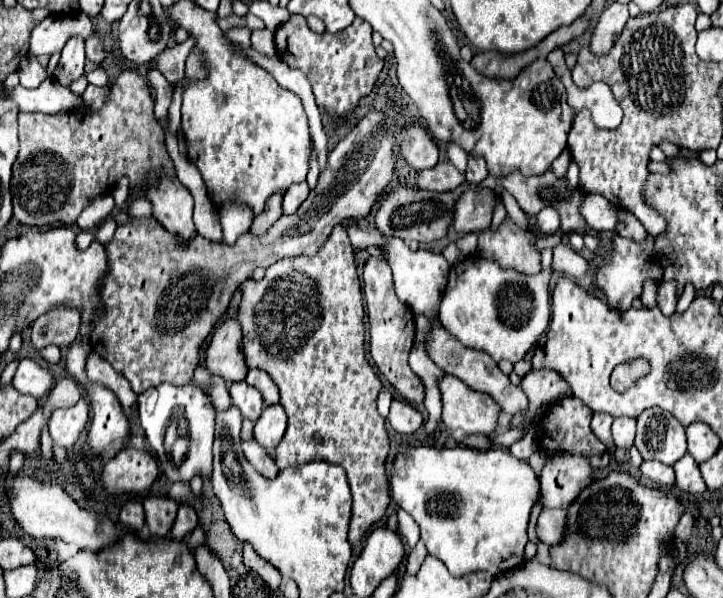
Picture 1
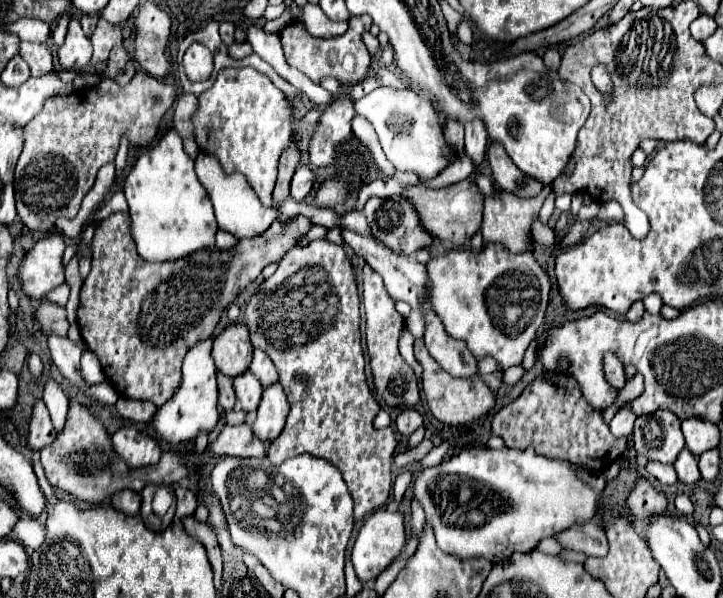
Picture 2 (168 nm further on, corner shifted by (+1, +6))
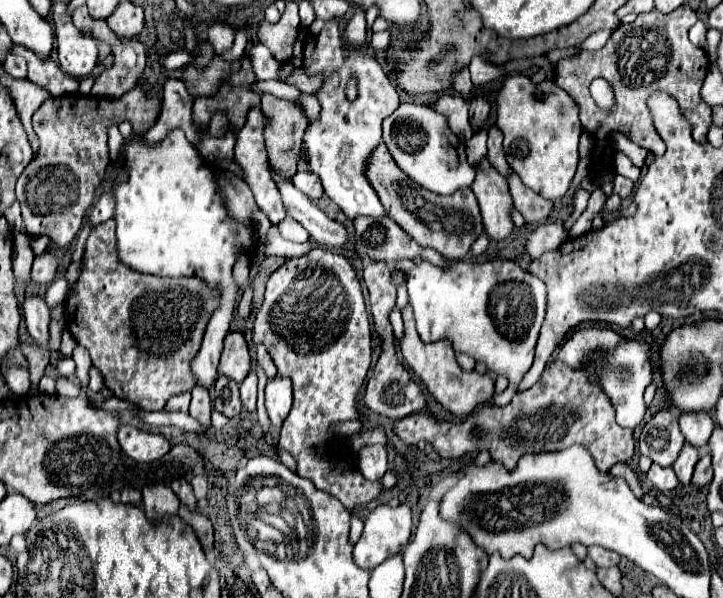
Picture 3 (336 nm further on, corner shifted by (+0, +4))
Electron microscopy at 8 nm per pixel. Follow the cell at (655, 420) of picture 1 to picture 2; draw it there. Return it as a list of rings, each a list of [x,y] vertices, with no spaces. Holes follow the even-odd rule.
[[[658,409],[636,417],[634,449],[640,455],[660,463],[674,463],[684,445],[680,419],[672,411]]]

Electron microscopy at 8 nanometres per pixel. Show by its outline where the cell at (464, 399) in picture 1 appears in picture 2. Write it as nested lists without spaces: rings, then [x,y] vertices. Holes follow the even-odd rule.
[[[422,339],[414,343],[414,355],[420,361],[420,365],[424,367],[422,389],[426,393],[426,403],[438,421],[446,425],[470,425],[478,421],[480,417],[484,417],[496,405],[494,393],[486,387],[486,383],[478,375],[470,379],[456,379],[450,373],[446,373],[444,369],[440,369],[440,365],[436,365],[436,361],[432,361],[430,353],[424,349]]]

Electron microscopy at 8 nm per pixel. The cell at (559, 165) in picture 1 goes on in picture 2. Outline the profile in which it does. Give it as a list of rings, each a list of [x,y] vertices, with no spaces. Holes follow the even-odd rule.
[[[552,184],[544,186],[542,192],[534,199],[520,199],[512,193],[498,191],[494,197],[486,197],[484,203],[484,221],[482,221],[482,235],[484,235],[484,245],[488,243],[500,243],[504,245],[510,253],[522,253],[522,251],[534,251],[534,239],[532,239],[532,223],[534,217],[538,215],[544,199],[552,191]]]

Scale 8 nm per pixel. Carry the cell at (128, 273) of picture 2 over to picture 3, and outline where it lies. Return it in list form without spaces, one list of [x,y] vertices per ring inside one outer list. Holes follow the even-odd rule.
[[[109,219],[87,237],[77,289],[65,299],[65,325],[75,341],[89,351],[93,367],[101,371],[107,389],[117,399],[129,401],[143,411],[161,411],[171,395],[195,387],[197,381],[191,371],[191,361],[201,349],[205,323],[213,307],[217,307],[217,295],[199,279],[161,279],[155,275],[141,275],[117,263],[113,219]]]

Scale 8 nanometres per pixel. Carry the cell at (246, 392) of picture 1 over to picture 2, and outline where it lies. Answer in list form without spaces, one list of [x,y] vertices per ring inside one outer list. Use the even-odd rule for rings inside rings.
[[[246,371],[234,379],[234,391],[238,397],[238,405],[242,409],[248,409],[248,413],[258,409],[258,403],[262,399],[262,385],[250,371]]]

